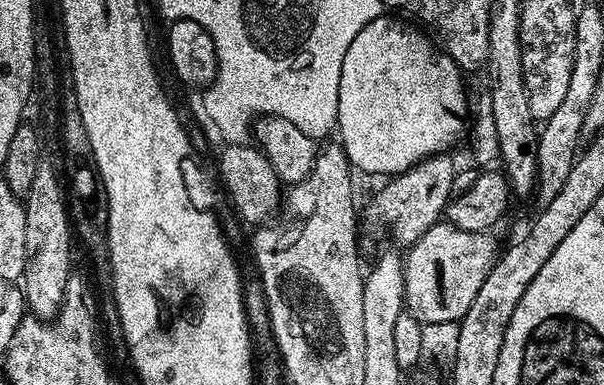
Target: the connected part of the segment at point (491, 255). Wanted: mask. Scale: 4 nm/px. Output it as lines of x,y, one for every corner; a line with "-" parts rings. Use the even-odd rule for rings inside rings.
440,223
429,227
417,243
406,250
403,262
406,312
428,325
460,322
473,304
490,269
495,266
500,246
495,246
490,232
474,233

